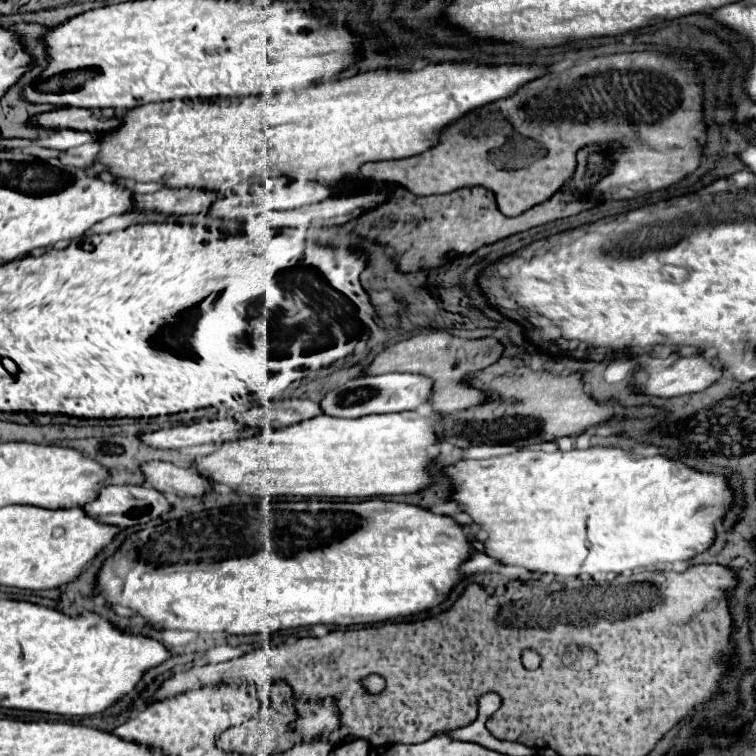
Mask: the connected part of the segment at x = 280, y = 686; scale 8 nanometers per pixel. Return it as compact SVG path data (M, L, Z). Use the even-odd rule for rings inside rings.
M277 683L277 685L273 685L271 697L273 697L273 701L275 701L275 703L289 701L289 699L291 699L291 695L293 695L293 691L291 691L291 687L289 687L289 685L285 685L285 683Z

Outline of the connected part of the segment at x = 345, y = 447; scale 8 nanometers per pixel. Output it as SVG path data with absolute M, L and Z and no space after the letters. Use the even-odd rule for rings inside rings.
M417 411L373 414L357 419L317 415L285 429L263 429L249 439L225 441L209 455L195 459L193 467L215 485L227 485L237 493L253 497L375 497L415 493L431 483L427 475L427 447L435 443L435 421L439 413L421 415Z

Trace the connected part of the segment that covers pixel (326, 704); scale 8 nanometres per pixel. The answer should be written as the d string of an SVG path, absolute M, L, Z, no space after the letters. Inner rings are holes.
M323 699L319 703L301 705L301 719L295 723L303 739L315 739L321 733L329 733L339 727L339 713L335 713L335 703Z

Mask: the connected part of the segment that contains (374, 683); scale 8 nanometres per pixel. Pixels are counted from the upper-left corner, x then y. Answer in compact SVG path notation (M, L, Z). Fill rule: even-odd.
M373 673L373 675L367 675L367 677L361 681L361 685L363 685L363 689L365 689L369 695L377 695L377 693L381 693L381 691L385 689L385 679L383 679L381 675Z

